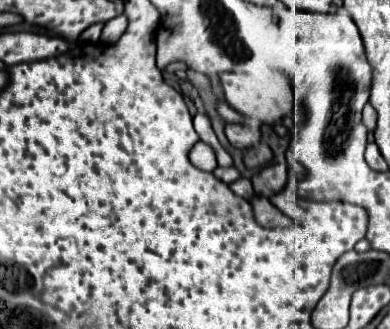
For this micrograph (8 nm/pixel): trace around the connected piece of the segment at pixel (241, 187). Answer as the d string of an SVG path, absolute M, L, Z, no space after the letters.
M237 179L237 181L235 181L235 183L231 183L229 187L233 189L233 193L237 193L239 197L243 197L243 199L247 199L247 201L249 201L249 199L255 195L249 179Z

